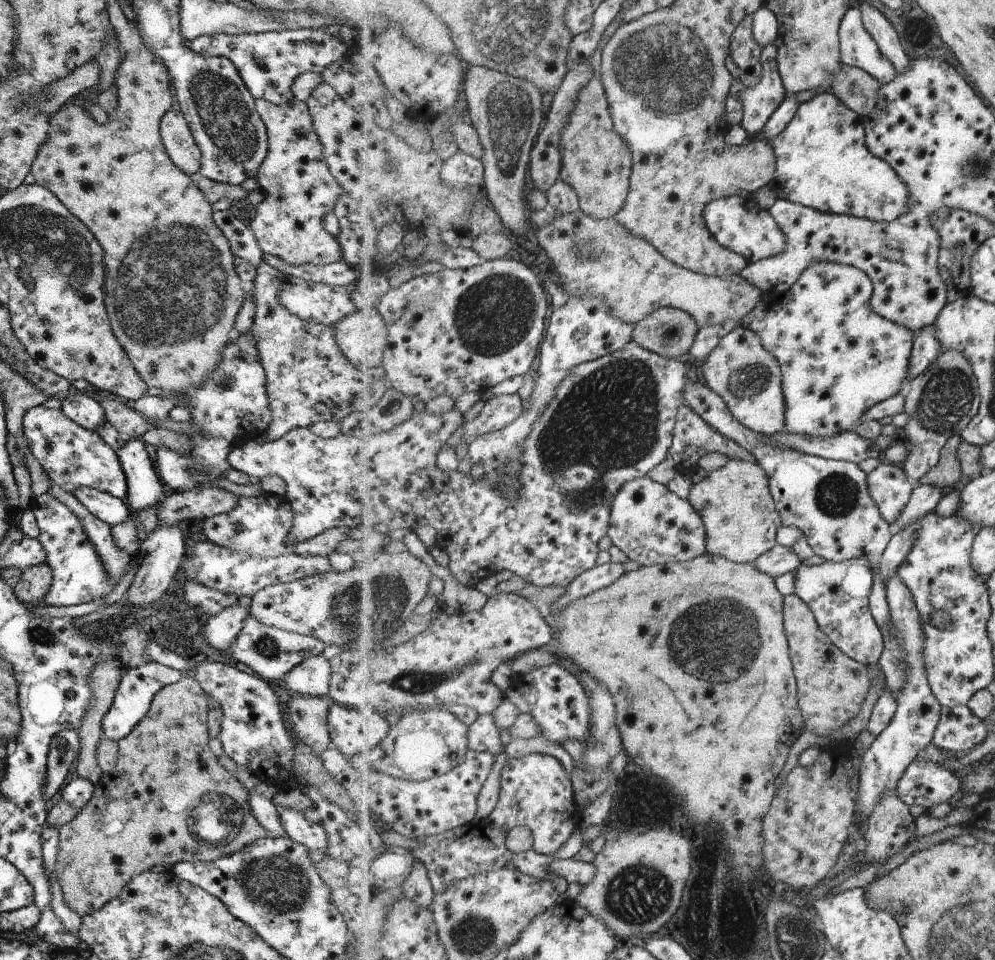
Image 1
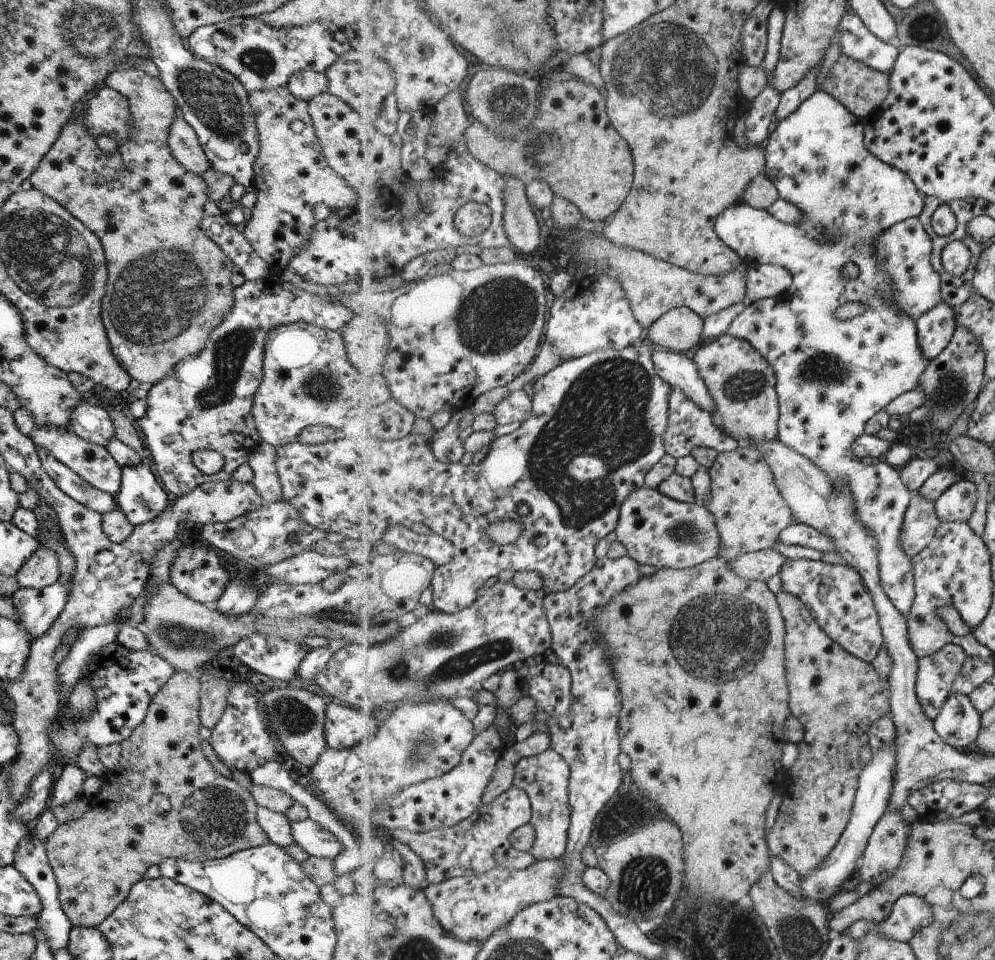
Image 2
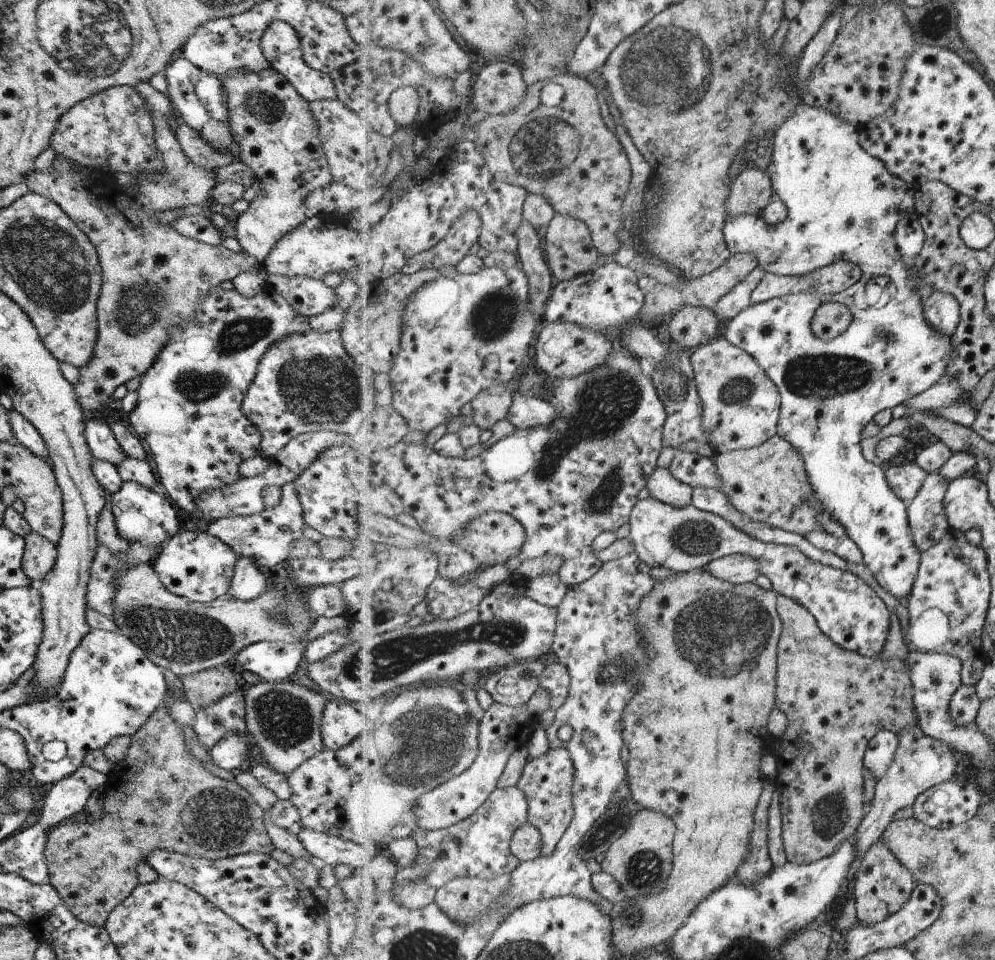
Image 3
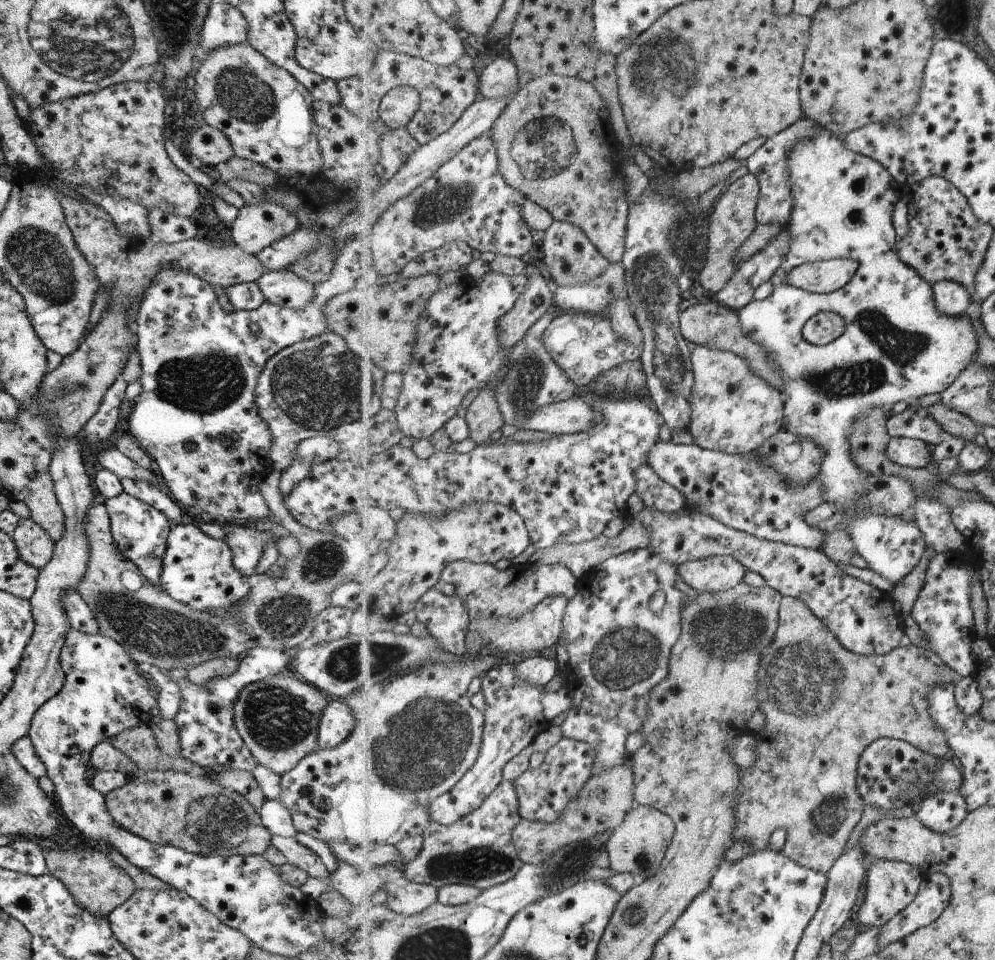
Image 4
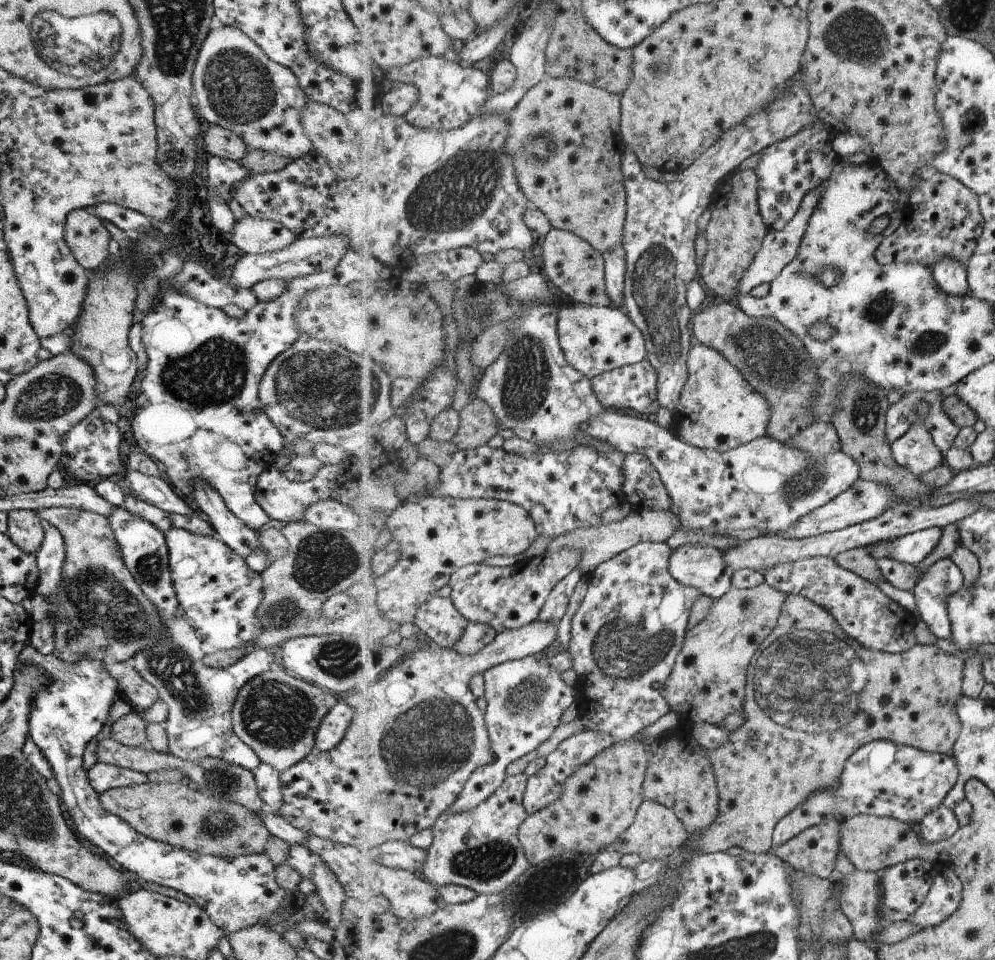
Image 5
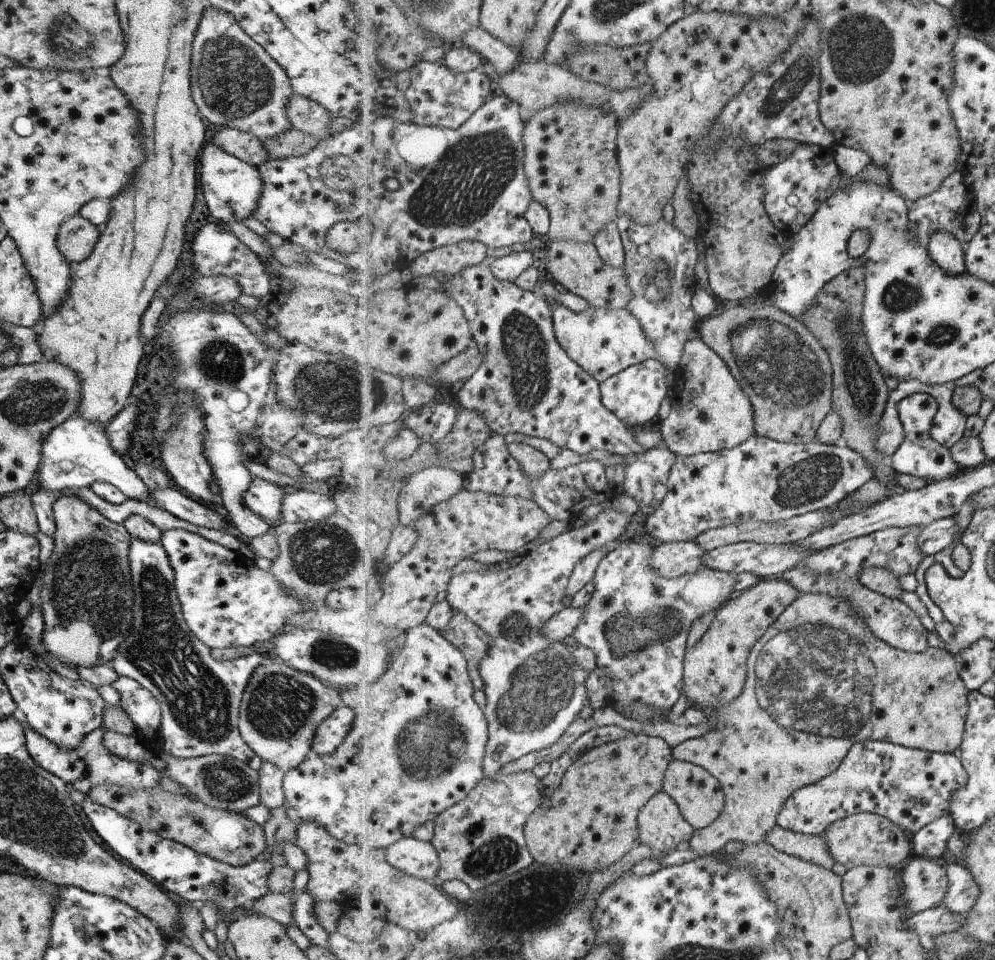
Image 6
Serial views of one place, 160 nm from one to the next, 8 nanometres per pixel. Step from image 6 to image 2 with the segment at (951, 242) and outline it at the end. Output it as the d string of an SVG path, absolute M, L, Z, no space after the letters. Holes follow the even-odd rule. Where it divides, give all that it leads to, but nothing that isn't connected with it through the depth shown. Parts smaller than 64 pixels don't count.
M942 300L916 321L920 332L920 343L931 362L951 344L958 326L956 307Z

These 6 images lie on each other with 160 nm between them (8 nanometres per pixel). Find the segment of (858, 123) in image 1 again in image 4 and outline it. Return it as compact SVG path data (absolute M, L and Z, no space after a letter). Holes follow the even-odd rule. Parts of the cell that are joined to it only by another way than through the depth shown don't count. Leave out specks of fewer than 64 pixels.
M821 128L815 136L809 136L809 138L803 138L799 140L799 144L793 148L791 156L789 156L789 174L791 174L791 196L793 196L793 213L791 220L789 220L789 232L791 233L791 244L789 244L789 252L783 256L783 262L779 268L779 273L775 276L773 282L775 285L775 292L771 298L757 301L754 299L750 304L747 304L745 308L741 309L739 313L739 320L741 322L741 328L743 328L743 334L747 334L753 342L759 342L765 352L769 354L769 358L773 358L779 368L781 368L781 378L783 378L783 395L785 399L784 406L784 430L789 431L799 438L805 438L806 440L813 440L817 442L823 450L825 450L825 458L823 458L823 464L819 468L819 480L821 480L821 494L825 498L825 503L833 504L837 508L843 508L849 512L849 526L847 526L847 532L853 540L853 546L855 546L858 554L861 554L869 568L877 574L881 574L883 578L891 580L893 584L898 584L901 580L904 580L915 570L920 564L920 561L924 559L926 552L927 542L925 542L925 536L923 532L913 522L908 521L902 516L891 516L891 514L879 514L879 512L869 512L865 504L861 504L863 498L867 498L867 478L868 474L855 464L853 460L853 452L851 452L851 432L853 432L853 424L855 424L855 418L865 414L867 410L873 410L873 408L884 408L891 409L896 402L903 401L910 403L921 396L927 396L928 394L941 393L947 390L949 386L959 376L961 372L964 372L972 363L974 363L975 354L977 354L977 334L975 334L975 326L971 322L969 316L959 316L959 318L951 318L951 316L945 316L937 310L934 299L933 283L925 280L919 273L916 272L909 264L905 264L899 256L897 256L897 232L895 232L895 226L893 226L893 210L895 210L895 203L901 197L903 186L895 181L895 178L889 173L889 170L885 168L881 162L877 162L873 158L863 156L863 154L857 154L853 152L851 148L845 146L845 135L837 134L837 132L831 132L829 128ZM830 259L850 259L859 264L859 268L853 274L853 280L840 290L831 292L829 294L816 294L813 292L799 290L799 288L793 288L789 284L781 284L784 276L793 271L793 268L799 268L803 264L808 262L820 262L828 261ZM821 312L833 312L843 316L845 318L845 324L847 324L847 330L843 336L841 336L835 342L831 342L827 345L813 345L810 344L804 338L804 328L810 319L818 316Z

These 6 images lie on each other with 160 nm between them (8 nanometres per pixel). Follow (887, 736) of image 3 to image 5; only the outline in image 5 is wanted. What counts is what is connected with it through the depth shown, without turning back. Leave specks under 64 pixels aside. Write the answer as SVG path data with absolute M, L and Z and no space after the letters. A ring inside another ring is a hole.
M877 739L849 758L837 788L815 792L801 808L795 808L777 824L772 850L781 848L807 828L823 824L829 816L842 821L858 815L892 817L918 827L929 812L944 804L959 780L960 768L952 754L921 751L888 739Z

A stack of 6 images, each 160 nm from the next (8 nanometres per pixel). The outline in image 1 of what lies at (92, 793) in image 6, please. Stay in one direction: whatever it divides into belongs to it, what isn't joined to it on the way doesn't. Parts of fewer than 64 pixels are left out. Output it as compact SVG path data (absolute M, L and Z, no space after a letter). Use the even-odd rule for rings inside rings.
M193 673L183 674L175 682L161 687L151 699L145 716L134 724L127 736L116 742L118 757L115 766L108 773L100 774L91 798L73 820L58 828L57 854L52 871L65 904L80 918L99 910L115 898L133 876L156 864L215 860L266 836L266 830L251 814L247 789L218 763L207 747L206 695Z

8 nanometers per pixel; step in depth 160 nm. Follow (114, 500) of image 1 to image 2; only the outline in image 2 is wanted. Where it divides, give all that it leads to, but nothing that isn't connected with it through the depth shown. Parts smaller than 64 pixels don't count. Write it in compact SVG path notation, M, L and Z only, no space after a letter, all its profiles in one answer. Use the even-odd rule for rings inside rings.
M36 448L42 471L49 475L53 484L65 496L76 500L79 504L102 515L116 508L113 497L110 494L93 488L80 476L71 472L62 462L59 462L47 449Z

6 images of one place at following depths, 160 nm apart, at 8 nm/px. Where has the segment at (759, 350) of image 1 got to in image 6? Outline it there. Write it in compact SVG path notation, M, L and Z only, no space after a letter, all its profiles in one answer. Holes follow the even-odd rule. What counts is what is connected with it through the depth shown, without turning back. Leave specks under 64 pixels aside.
M703 338L688 341L679 367L684 383L678 384L674 392L674 387L670 388L668 397L675 404L673 410L670 406L667 418L660 422L665 444L675 455L728 451L756 435L756 411L752 401L741 389L724 358L705 344Z

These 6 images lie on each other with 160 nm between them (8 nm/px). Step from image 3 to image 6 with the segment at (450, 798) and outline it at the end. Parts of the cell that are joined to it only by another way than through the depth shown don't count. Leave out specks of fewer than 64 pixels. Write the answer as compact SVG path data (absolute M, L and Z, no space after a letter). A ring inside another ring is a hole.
M609 508L600 512L598 517L580 528L570 528L540 545L535 551L523 556L522 562L506 569L479 570L454 574L451 580L447 601L457 612L467 614L469 620L482 627L492 637L491 648L480 665L480 673L485 682L486 696L485 716L489 722L489 742L484 760L484 777L491 780L512 761L523 758L530 753L545 750L553 746L567 732L571 722L577 719L581 710L590 705L589 692L585 688L590 672L581 668L577 660L569 653L569 648L561 642L553 642L543 636L543 626L555 614L571 606L567 598L567 586L571 576L581 560L591 552L612 543L627 530L632 516Z

